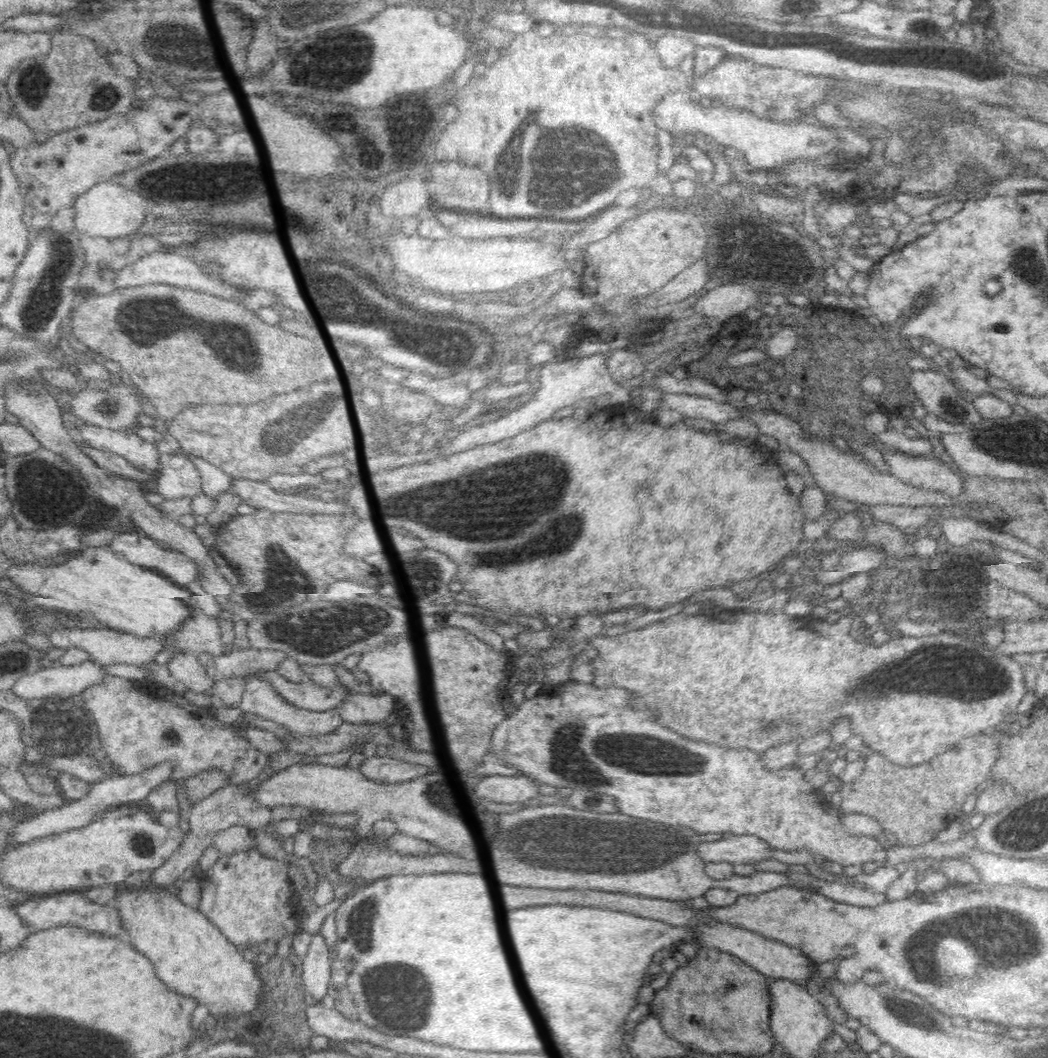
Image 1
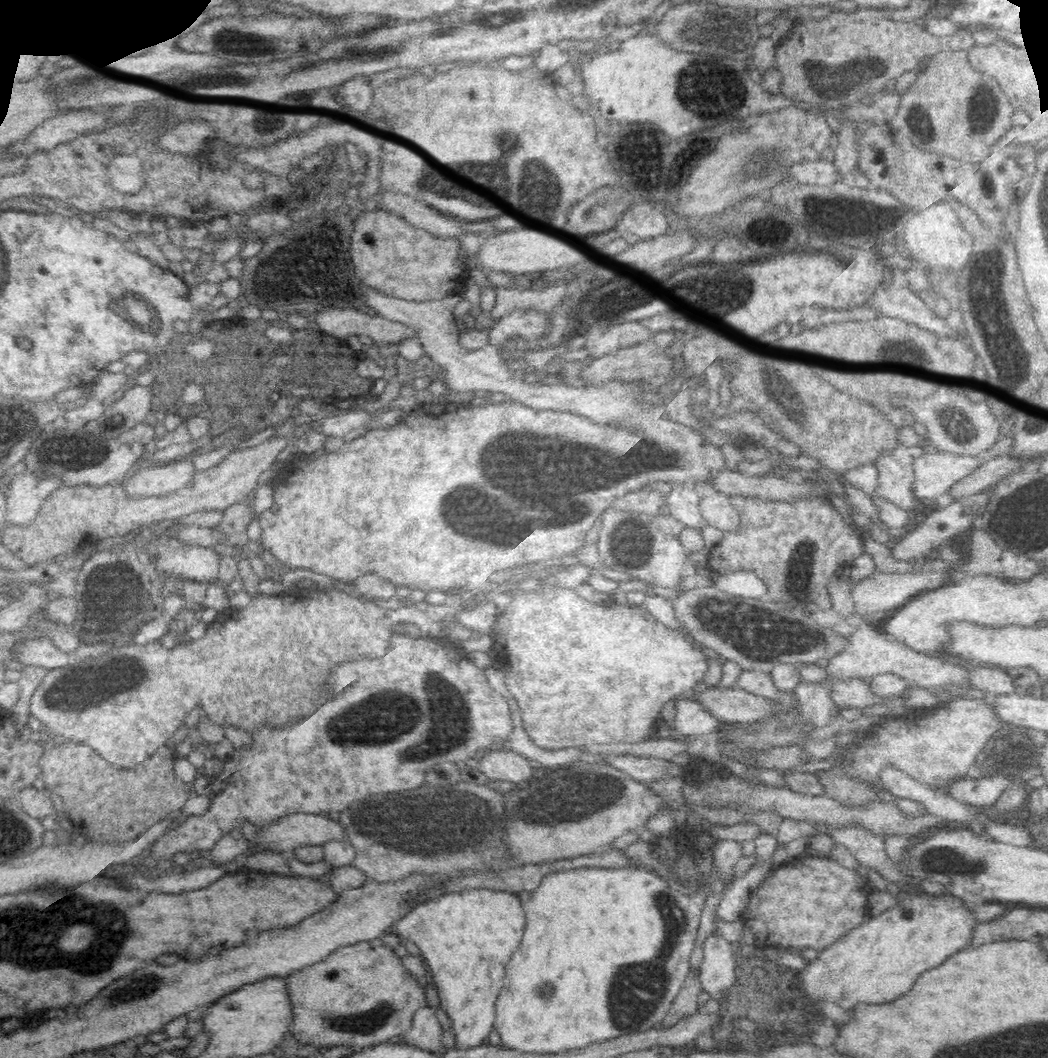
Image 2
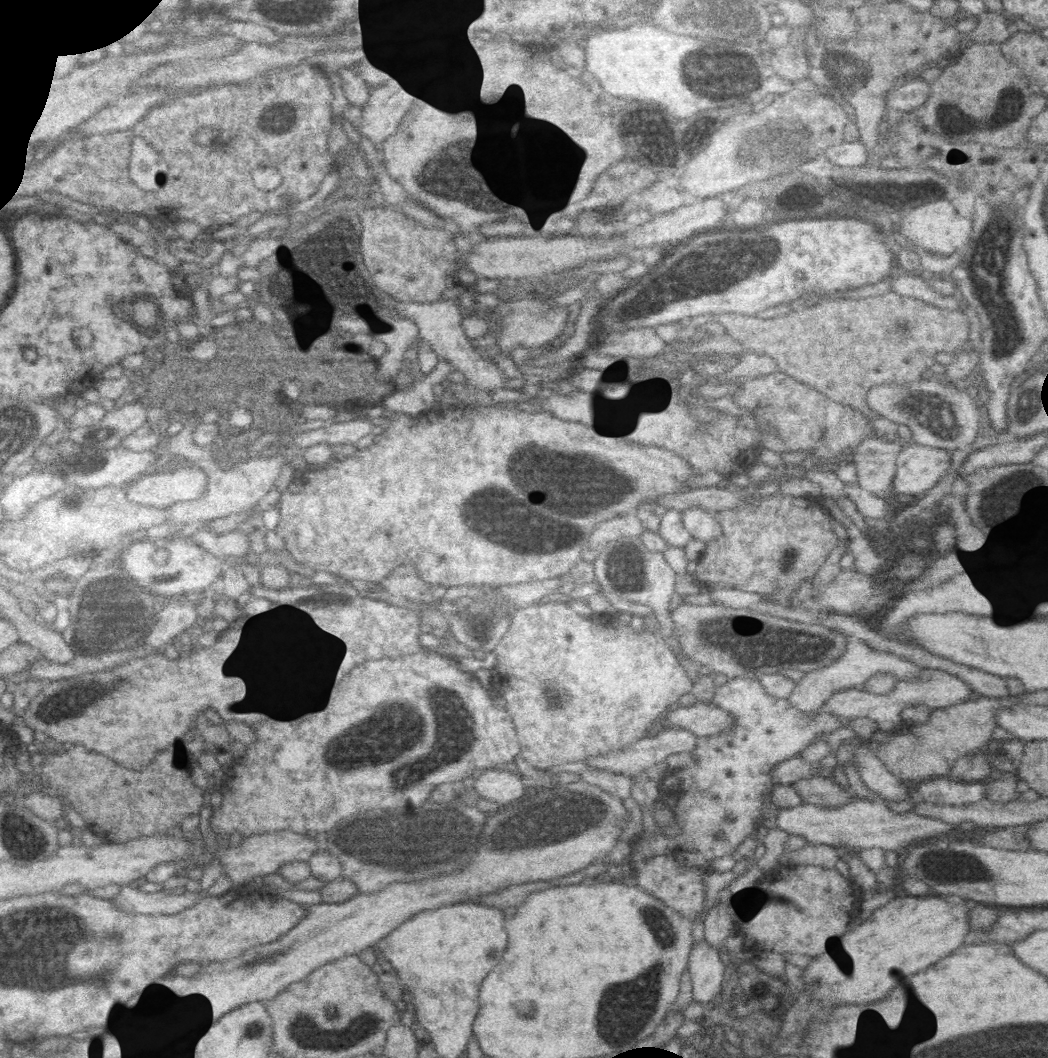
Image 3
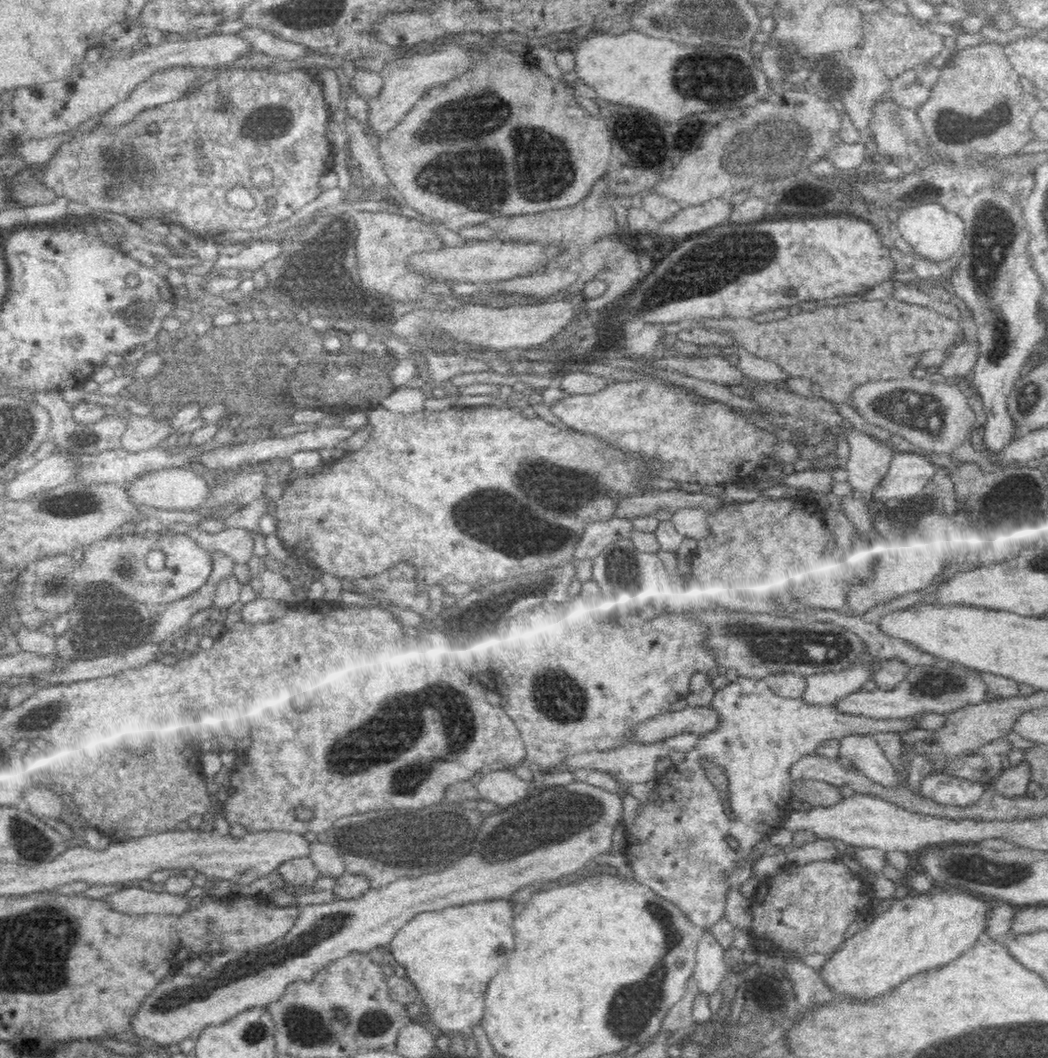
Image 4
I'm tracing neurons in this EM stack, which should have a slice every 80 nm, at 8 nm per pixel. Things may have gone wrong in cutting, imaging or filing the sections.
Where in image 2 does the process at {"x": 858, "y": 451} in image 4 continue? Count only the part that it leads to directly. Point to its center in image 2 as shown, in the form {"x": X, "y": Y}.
{"x": 896, "y": 474}

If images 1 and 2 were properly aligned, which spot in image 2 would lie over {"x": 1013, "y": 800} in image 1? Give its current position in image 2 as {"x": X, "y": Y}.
{"x": 22, "y": 805}

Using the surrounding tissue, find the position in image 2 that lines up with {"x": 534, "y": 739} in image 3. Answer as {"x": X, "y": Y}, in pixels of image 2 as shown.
{"x": 535, "y": 721}

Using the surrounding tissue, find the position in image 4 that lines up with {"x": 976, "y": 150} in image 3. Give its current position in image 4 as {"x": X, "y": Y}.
{"x": 970, "y": 151}

